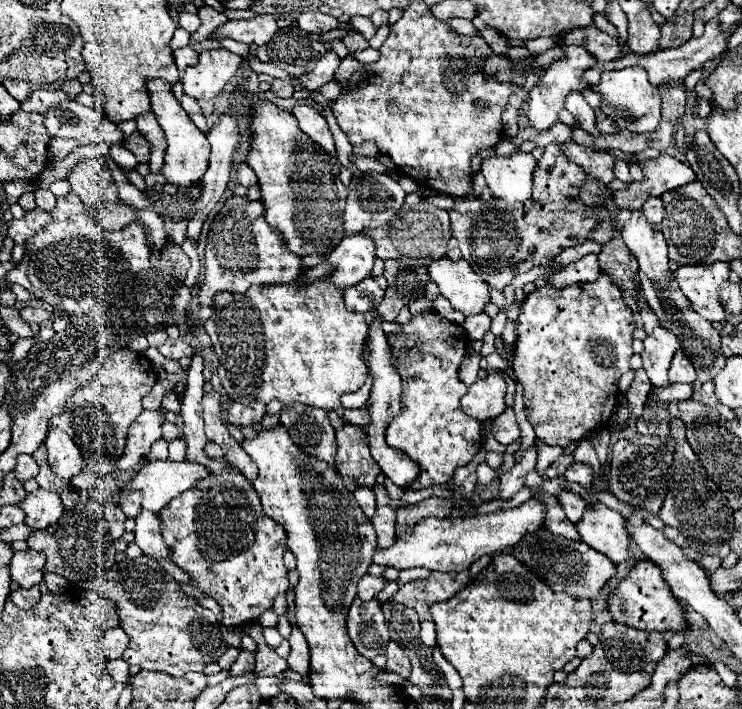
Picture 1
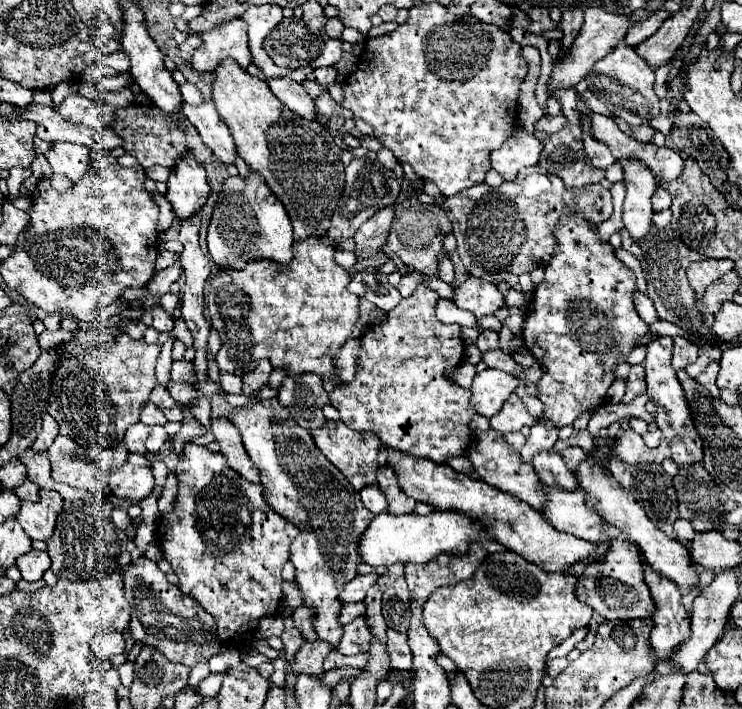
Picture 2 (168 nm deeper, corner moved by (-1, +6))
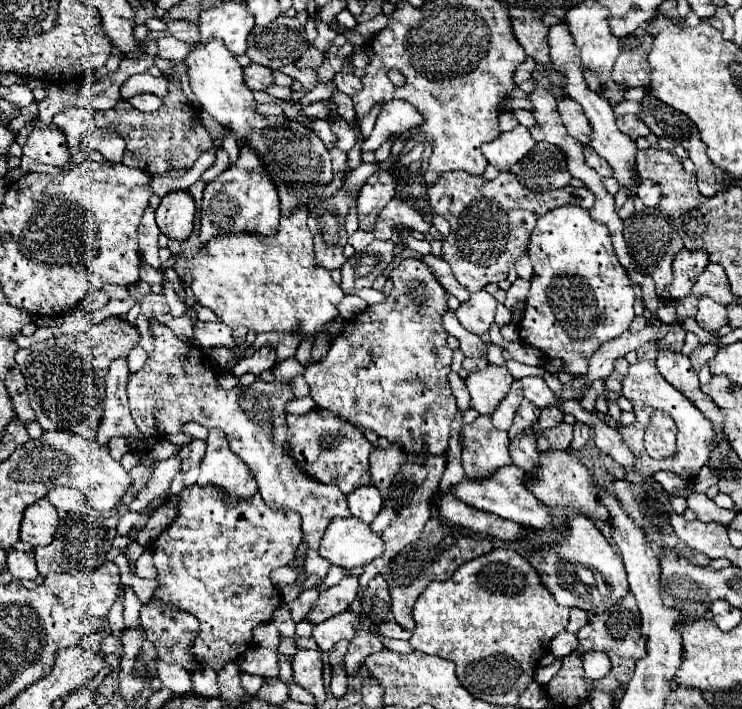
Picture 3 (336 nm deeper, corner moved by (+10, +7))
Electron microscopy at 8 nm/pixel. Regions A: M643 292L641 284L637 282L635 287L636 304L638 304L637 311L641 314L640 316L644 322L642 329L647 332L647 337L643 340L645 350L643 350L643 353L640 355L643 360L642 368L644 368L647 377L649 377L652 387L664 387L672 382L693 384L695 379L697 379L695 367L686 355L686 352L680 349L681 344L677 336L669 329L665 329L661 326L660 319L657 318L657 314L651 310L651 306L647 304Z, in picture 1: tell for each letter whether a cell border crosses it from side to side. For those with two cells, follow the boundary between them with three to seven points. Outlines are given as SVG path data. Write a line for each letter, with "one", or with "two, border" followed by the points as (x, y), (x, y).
A: two, border (679, 349), (672, 355), (668, 367), (667, 379), (670, 382)

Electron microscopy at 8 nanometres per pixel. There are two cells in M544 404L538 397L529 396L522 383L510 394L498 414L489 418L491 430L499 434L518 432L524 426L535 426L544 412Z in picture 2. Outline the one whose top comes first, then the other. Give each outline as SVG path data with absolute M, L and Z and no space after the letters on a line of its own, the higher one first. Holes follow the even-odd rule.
M524 383L519 385L519 388L515 393L519 393L519 395L521 395L522 401L526 405L526 408L528 408L528 411L530 411L530 414L538 420L541 419L545 406L538 397L529 396L529 394L526 393Z
M519 393L510 394L500 412L489 418L491 430L503 435L518 432L524 426L535 426L537 421L538 419L534 418L526 408Z

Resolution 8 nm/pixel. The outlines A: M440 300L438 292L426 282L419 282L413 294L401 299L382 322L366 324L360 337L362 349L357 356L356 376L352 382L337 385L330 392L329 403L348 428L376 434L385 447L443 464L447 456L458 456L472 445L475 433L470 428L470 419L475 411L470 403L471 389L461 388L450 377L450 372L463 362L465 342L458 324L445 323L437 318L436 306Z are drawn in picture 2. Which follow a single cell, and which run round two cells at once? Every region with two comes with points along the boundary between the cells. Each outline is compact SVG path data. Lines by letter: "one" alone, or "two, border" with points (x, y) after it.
A: one

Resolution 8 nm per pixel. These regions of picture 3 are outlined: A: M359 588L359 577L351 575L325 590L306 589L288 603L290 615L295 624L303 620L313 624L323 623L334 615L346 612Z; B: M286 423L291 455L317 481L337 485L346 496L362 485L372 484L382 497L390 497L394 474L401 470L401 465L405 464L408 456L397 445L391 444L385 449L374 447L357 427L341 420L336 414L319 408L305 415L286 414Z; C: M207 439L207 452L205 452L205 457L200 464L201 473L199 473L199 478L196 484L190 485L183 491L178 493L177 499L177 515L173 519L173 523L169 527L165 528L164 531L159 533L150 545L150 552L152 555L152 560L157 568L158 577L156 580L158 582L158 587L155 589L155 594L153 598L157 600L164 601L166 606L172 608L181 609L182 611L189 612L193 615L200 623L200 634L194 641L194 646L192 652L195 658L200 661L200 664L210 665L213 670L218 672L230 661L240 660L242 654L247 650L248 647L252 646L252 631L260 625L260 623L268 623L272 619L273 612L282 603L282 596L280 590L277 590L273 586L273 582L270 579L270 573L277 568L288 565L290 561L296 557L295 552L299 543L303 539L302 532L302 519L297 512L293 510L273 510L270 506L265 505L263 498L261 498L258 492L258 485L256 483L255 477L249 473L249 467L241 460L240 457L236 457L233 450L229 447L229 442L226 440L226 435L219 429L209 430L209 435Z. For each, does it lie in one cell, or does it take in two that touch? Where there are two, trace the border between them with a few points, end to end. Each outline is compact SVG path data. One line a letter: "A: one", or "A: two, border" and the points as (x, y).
A: two, border (318, 591), (316, 601), (306, 615), (306, 620)
B: two, border (374, 447), (368, 457), (370, 483)
C: two, border (196, 484), (201, 486), (213, 485), (236, 499), (248, 499), (255, 492), (258, 492)

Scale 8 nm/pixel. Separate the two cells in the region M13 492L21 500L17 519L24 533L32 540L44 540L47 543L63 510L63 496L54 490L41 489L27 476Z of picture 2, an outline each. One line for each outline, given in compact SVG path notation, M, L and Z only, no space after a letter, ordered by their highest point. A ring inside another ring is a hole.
M25 476L20 485L13 489L13 492L21 501L38 502L40 500L40 489L41 487L38 484Z
M45 488L40 489L39 495L38 502L21 501L17 519L29 538L47 543L54 533L65 500L60 493Z

